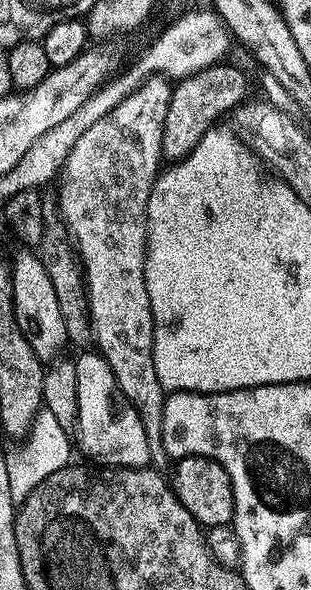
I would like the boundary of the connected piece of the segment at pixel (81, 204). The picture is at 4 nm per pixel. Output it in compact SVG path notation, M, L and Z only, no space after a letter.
M151 75L121 105L85 129L63 164L64 187L57 194L57 209L66 230L71 230L85 272L94 344L113 369L121 393L137 409L155 465L168 462L169 456L161 441L165 392L153 369L153 313L145 285L147 202L161 174L163 126L172 86L166 75Z

